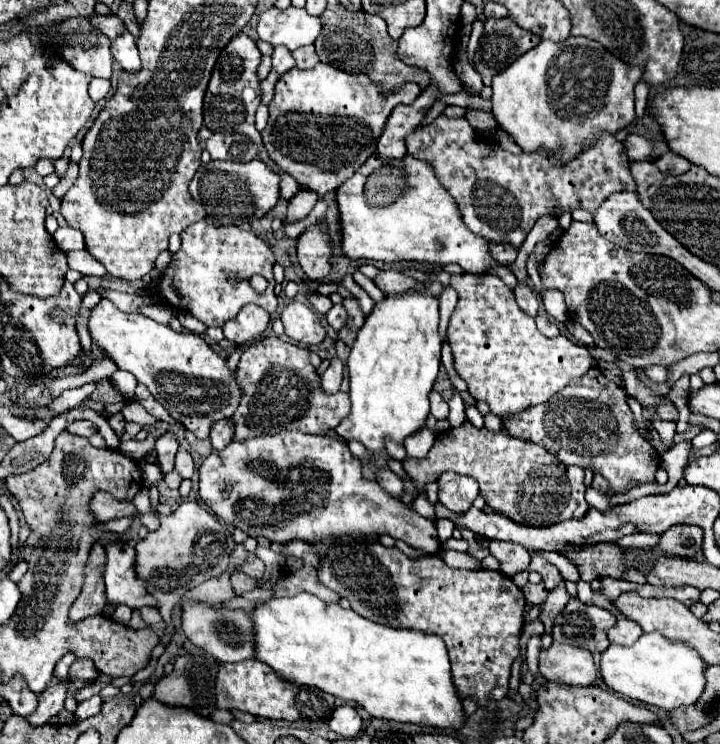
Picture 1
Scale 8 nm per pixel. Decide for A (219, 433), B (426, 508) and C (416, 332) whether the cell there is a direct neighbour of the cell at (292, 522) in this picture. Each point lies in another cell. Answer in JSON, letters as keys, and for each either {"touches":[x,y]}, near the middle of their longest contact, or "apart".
{"A":{"touches":[224,447]},"B":{"touches":[423,516]},"C":{"touches":[339,437]}}

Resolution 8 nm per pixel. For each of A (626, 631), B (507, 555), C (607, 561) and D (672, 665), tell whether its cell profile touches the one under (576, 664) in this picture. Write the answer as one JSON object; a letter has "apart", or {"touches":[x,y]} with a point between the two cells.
{"A":"apart","B":"apart","C":"apart","D":{"touches":[598,667]}}

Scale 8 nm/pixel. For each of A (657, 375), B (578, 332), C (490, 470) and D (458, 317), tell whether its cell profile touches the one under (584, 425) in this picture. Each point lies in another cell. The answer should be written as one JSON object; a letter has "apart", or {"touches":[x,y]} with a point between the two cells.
{"A":"apart","B":"apart","C":{"touches":[545,449]},"D":{"touches":[552,395]}}

